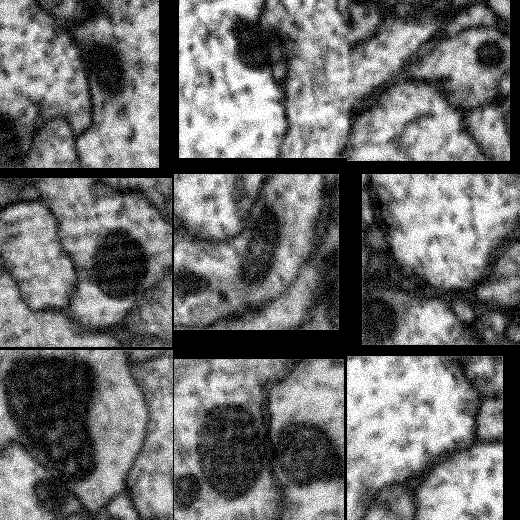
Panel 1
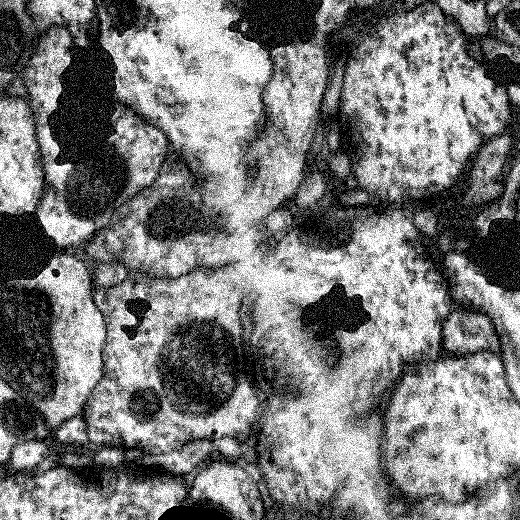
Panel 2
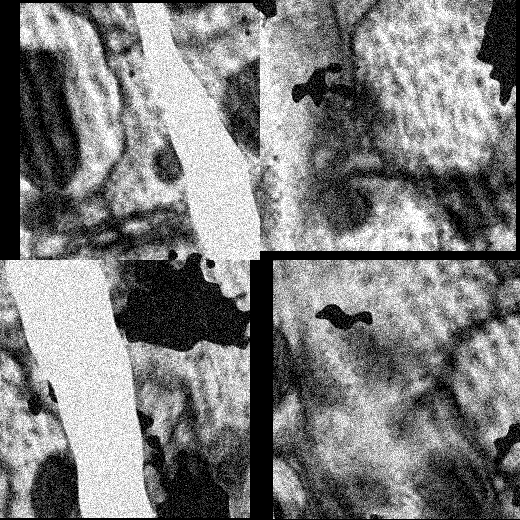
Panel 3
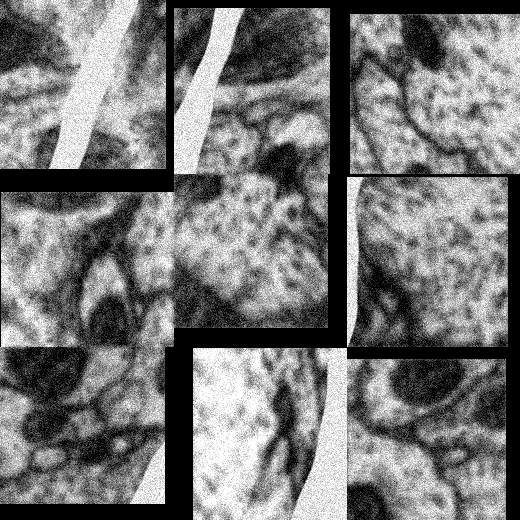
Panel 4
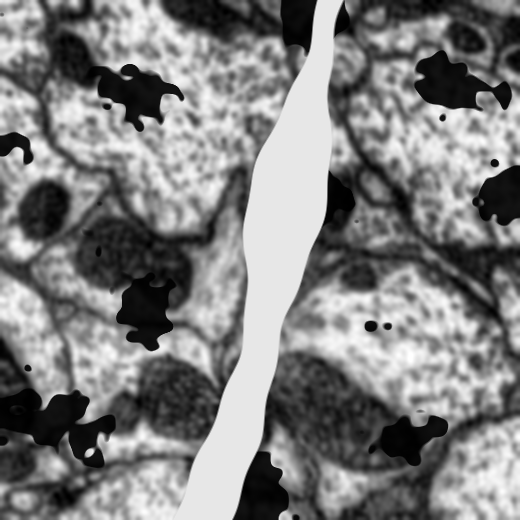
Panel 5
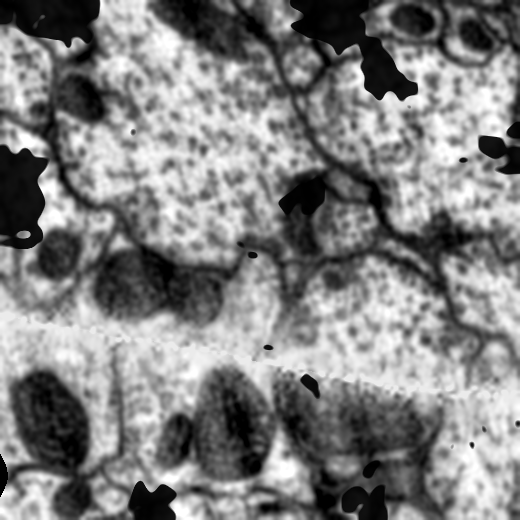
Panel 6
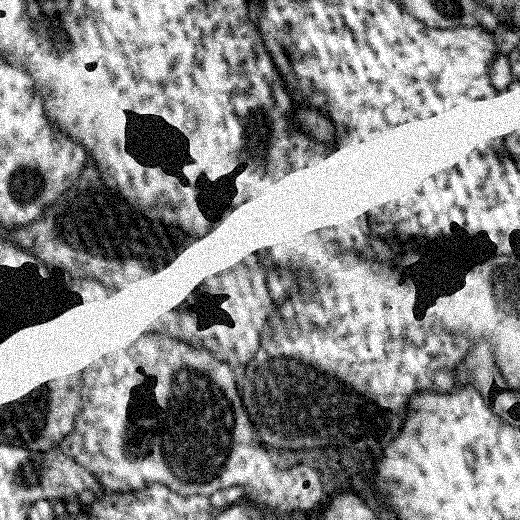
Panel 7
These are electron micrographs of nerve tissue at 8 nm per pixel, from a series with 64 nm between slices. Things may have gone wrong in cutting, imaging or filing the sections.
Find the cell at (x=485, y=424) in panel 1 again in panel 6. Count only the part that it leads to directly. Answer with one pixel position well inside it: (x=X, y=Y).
(x=496, y=354)

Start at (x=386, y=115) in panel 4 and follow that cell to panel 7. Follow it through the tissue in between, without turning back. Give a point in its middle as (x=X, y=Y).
(x=30, y=164)

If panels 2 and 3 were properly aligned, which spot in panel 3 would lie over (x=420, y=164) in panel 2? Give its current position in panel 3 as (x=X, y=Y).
(x=438, y=143)

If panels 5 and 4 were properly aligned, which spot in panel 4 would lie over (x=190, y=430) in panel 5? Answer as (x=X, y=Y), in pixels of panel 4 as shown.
(x=269, y=74)

